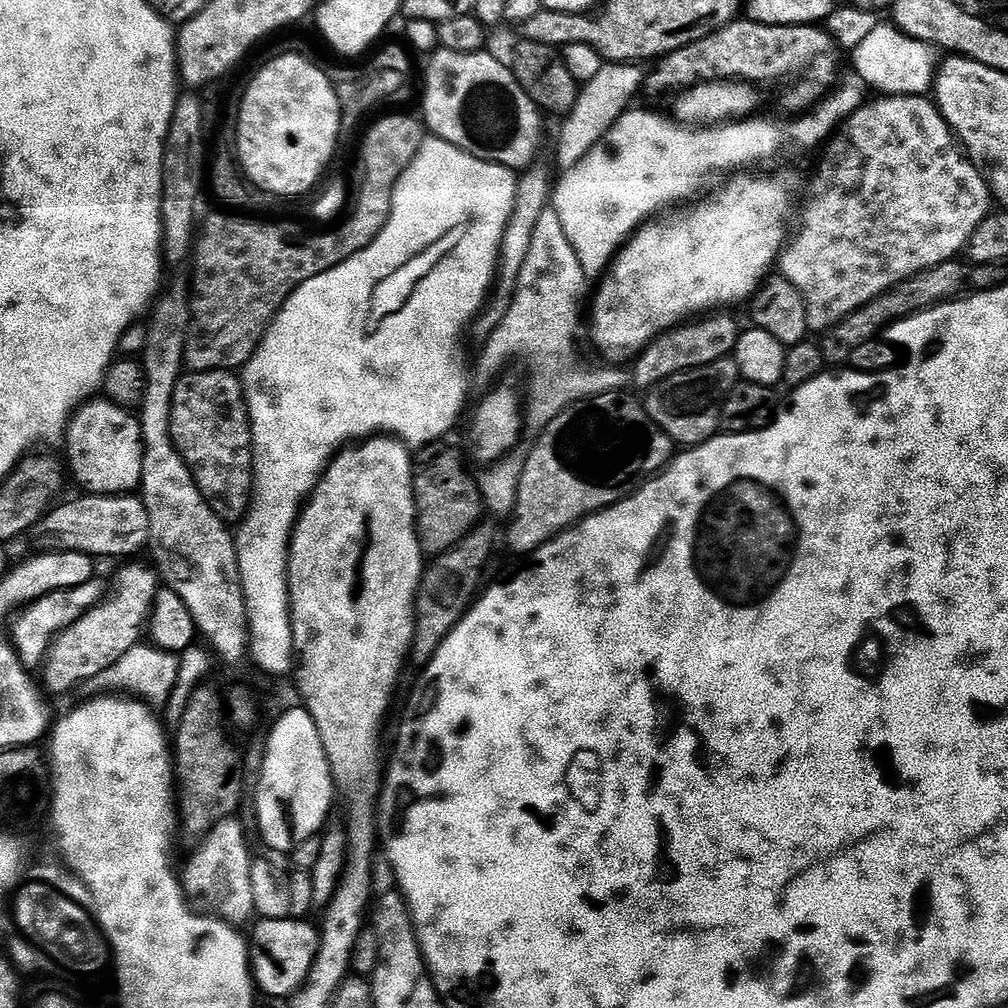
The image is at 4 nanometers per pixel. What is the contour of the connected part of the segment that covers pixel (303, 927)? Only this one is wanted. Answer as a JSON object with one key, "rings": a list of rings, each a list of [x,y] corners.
{"rings":[[[304,918],[255,921],[256,929],[250,935],[250,967],[261,993],[288,998],[303,988],[320,949],[320,928],[308,923],[312,922]]]}

